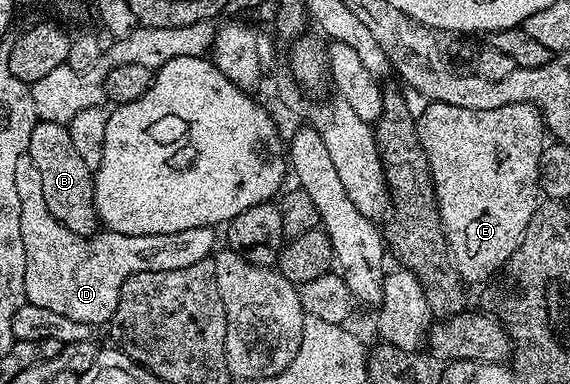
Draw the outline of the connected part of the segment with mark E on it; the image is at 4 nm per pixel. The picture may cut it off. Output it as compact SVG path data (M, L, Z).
M429 102L425 112L417 118L416 132L420 134L420 144L430 161L430 173L436 190L436 200L440 210L440 220L444 226L444 236L448 238L448 250L452 253L452 261L456 264L458 273L465 284L480 283L492 274L499 272L510 256L518 249L526 229L530 225L530 217L538 206L538 192L540 191L540 178L538 177L538 161L542 157L546 146L546 128L540 111L531 103L515 103L502 105L502 109L462 109L458 105Z

